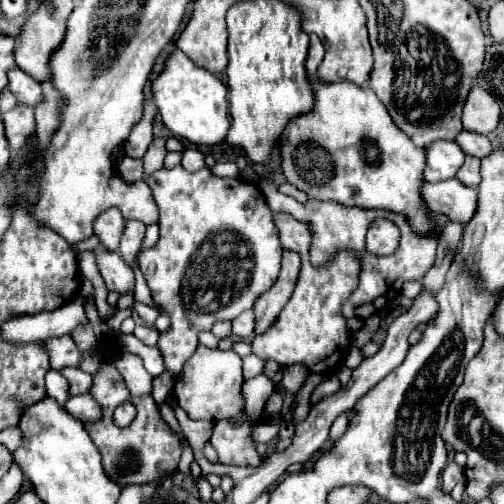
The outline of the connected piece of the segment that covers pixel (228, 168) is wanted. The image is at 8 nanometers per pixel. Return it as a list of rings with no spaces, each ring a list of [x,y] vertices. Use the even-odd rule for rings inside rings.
[[[223,162],[223,164],[217,164],[217,166],[211,168],[211,172],[217,174],[217,176],[237,176],[237,174],[239,174],[235,162]]]

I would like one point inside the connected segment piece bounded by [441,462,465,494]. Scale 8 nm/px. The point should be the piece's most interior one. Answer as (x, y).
(452, 474)

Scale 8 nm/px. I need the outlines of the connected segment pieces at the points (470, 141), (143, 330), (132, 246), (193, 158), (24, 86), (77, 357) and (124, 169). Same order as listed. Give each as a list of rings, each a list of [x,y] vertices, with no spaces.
[[[461,130],[459,138],[455,138],[455,142],[461,146],[461,150],[465,154],[471,154],[477,158],[485,158],[487,154],[491,154],[491,144],[489,144],[487,136],[483,136],[483,134]]]
[[[137,326],[135,336],[137,336],[143,344],[147,344],[147,346],[157,346],[159,334],[157,334],[157,330],[155,330],[153,326]]]
[[[129,220],[125,224],[125,232],[123,232],[123,238],[121,238],[121,246],[119,246],[119,254],[123,256],[123,260],[127,264],[131,264],[139,252],[139,246],[141,246],[141,240],[145,236],[145,224],[139,222],[139,220]]]
[[[189,146],[185,152],[183,152],[183,160],[181,160],[183,168],[189,170],[189,172],[194,172],[205,168],[205,154],[195,148],[195,146]]]
[[[15,68],[9,74],[9,84],[7,88],[15,94],[15,98],[19,102],[25,102],[29,106],[35,106],[41,100],[41,88],[39,82],[35,82],[29,74],[25,74],[23,70]]]
[[[59,336],[59,338],[49,338],[43,342],[49,362],[53,370],[61,370],[65,366],[79,366],[81,362],[81,352],[75,346],[71,336]]]
[[[123,156],[117,164],[117,172],[125,182],[137,182],[143,178],[143,162],[131,156]]]

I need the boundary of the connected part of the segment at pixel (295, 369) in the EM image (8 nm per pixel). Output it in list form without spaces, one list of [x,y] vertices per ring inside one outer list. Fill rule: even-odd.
[[[299,364],[284,367],[281,381],[282,389],[285,392],[295,394],[295,392],[303,386],[303,382],[305,382],[307,374],[309,374],[309,370],[307,370],[305,366],[299,366]]]

